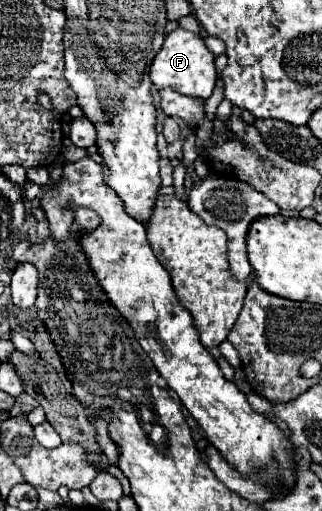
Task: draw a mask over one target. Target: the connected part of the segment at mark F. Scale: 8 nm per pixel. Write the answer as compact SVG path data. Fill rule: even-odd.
M177 28L165 38L163 48L157 52L151 64L151 82L161 92L163 88L171 88L183 96L191 98L209 98L213 94L215 82L217 82L217 70L215 70L215 56L207 50L203 38L199 34L187 32L183 28Z

